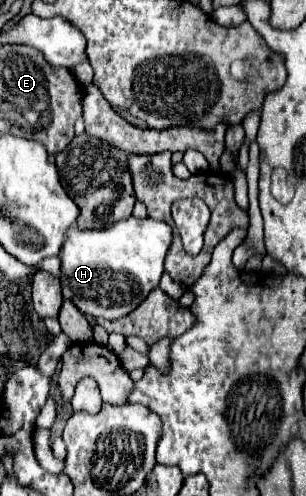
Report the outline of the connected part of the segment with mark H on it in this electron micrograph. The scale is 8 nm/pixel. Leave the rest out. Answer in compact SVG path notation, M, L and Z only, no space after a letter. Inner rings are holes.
M130 216L108 228L68 228L60 248L62 296L76 304L84 316L118 320L130 314L164 274L164 258L172 240L172 228L164 222Z

